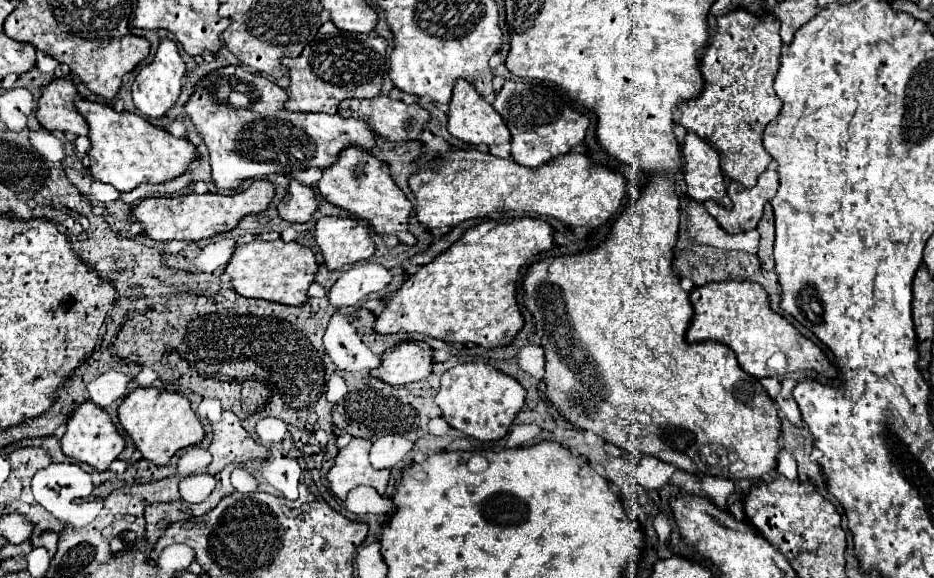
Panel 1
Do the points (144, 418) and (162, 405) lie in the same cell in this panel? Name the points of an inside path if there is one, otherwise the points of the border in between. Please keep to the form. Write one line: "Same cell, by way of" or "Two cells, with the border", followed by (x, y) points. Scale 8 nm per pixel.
Same cell, by way of (148, 412)

